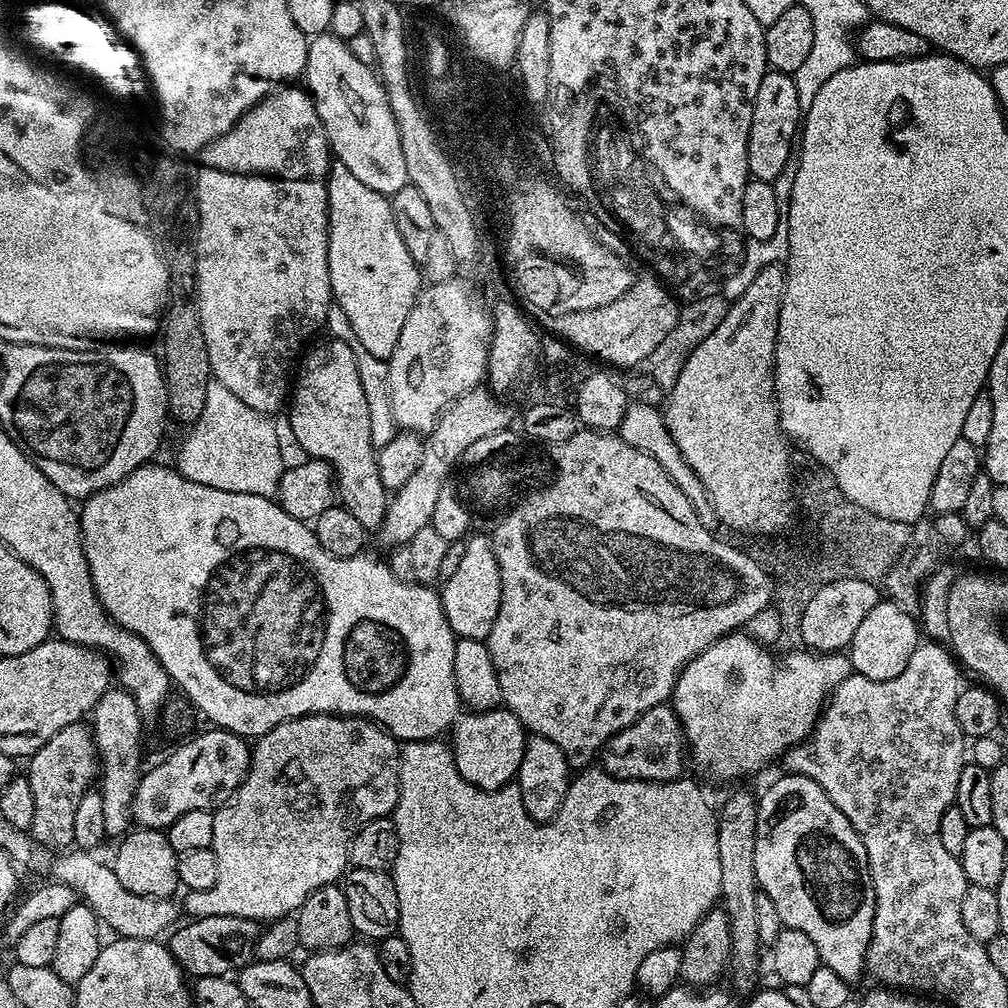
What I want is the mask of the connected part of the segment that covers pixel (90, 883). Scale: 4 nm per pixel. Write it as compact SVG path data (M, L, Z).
M64 850L53 855L56 857L52 860L51 879L58 884L70 885L77 897L88 903L107 927L109 924L116 931L113 933L117 937L155 940L163 937L177 923L178 904L175 899L159 900L142 894L130 894L126 886L118 882L114 870L105 861L103 864L98 857L92 855L96 854L88 850Z

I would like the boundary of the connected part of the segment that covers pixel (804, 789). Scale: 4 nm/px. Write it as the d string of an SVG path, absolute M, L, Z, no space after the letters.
M784 774L764 793L759 793L756 806L756 841L754 842L754 870L759 891L774 898L778 918L782 918L785 928L802 930L818 946L820 963L838 974L838 978L855 982L865 975L864 959L872 941L874 926L874 886L868 869L866 846L854 830L854 826L830 802L826 790L805 776Z

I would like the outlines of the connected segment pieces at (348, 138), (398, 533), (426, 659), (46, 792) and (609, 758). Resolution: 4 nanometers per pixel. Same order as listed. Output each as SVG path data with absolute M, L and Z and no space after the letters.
M332 35L314 36L308 41L303 74L303 79L308 80L307 91L316 104L318 118L322 118L333 157L344 164L358 182L390 198L408 183L408 175L388 96L379 75L354 58L347 39L339 40Z
M487 387L472 388L453 402L447 412L439 416L439 420L427 433L422 450L422 462L418 462L418 470L410 474L406 486L395 489L388 501L388 512L384 515L378 529L378 535L392 546L407 546L410 538L418 534L418 530L429 527L432 523L434 506L442 486L449 483L448 475L452 467L463 461L464 451L478 442L478 438L486 438L486 434L498 434L509 427L512 412L508 408L500 408L501 401Z
M149 462L141 468L135 468L126 478L122 478L122 482L103 488L83 501L78 515L84 553L94 588L102 606L108 611L108 617L146 641L173 685L185 692L181 693L189 705L197 713L200 711L209 720L209 725L225 728L235 736L259 738L274 730L274 726L299 716L358 716L381 725L400 742L435 740L452 728L452 757L458 766L458 774L462 774L466 782L493 792L495 788L515 781L516 772L522 766L526 730L516 715L503 706L490 712L462 710L458 686L454 682L454 650L458 638L450 630L450 622L446 622L440 594L435 587L401 580L392 571L391 563L384 561L383 564L376 560L375 554L369 550L361 550L356 556L330 554L318 542L315 531L305 521L286 514L286 510L282 510L275 499L199 485L198 482L187 480L175 467L163 468L156 463Z
M83 723L71 724L66 726L66 730L58 730L58 734L54 734L54 738L46 742L46 746L39 748L27 764L26 775L30 782L30 790L34 790L34 806L36 807L30 835L45 849L67 849L74 838L74 810L78 810L78 802L82 802L82 798L98 780L98 751L91 731Z
M667 703L646 710L634 723L626 726L626 730L606 741L598 760L604 771L620 780L663 782L681 779L684 760L686 764L686 741L675 710Z

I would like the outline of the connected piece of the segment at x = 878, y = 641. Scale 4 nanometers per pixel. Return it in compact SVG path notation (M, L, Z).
M881 599L879 604L866 614L865 620L858 625L850 645L852 672L878 682L886 682L890 678L898 678L902 670L906 670L906 662L910 662L910 654L922 643L922 632L918 620L913 613L902 610L891 600Z

